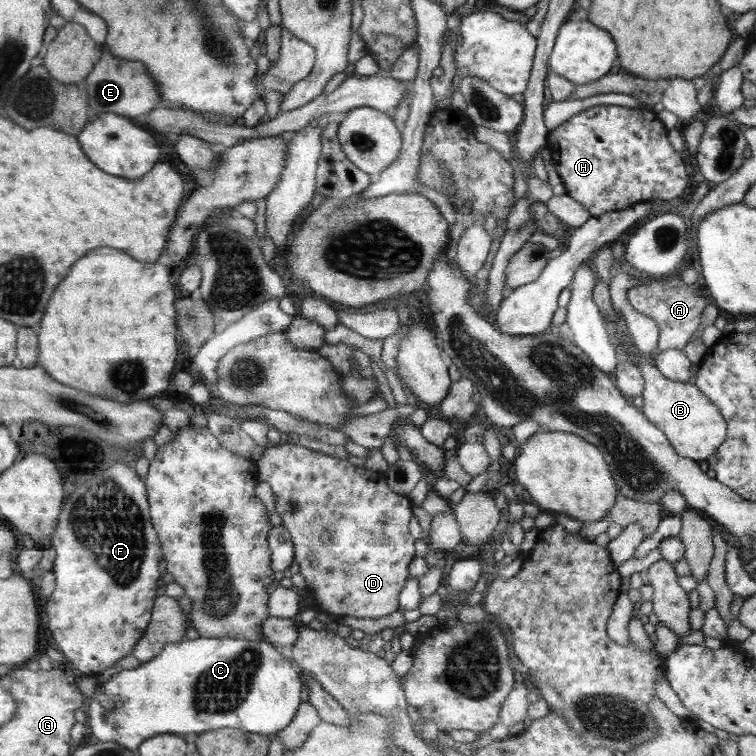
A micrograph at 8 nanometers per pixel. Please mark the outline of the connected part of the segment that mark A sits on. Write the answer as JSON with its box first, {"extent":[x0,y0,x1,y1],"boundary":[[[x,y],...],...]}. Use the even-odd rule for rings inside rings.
{"extent":[628,273,707,352],"boundary":[[[680,273],[674,274],[668,280],[645,278],[645,281],[646,283],[640,286],[631,286],[628,289],[628,302],[634,307],[634,310],[652,318],[660,327],[660,338],[657,344],[659,352],[670,348],[683,350],[693,336],[703,328],[700,318],[702,318],[702,312],[707,303],[700,292],[699,282],[686,285],[682,282]]]}

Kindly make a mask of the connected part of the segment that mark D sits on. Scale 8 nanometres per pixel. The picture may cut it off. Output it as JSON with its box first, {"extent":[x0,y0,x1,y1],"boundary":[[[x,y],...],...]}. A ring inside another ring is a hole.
{"extent":[255,441,415,620],"boundary":[[[282,441],[275,447],[268,447],[255,463],[258,469],[258,480],[268,482],[273,490],[275,510],[278,512],[280,518],[282,518],[283,527],[290,533],[291,541],[294,545],[295,560],[298,563],[300,574],[302,574],[306,581],[305,589],[320,604],[320,611],[339,620],[347,616],[362,619],[378,619],[398,611],[399,594],[402,588],[404,588],[405,582],[410,577],[409,564],[415,557],[415,539],[410,535],[410,531],[408,531],[408,522],[410,522],[410,517],[413,515],[413,505],[407,495],[398,494],[390,490],[386,482],[385,471],[374,472],[373,470],[368,470],[365,466],[354,465],[348,459],[336,458],[335,456],[310,450],[304,446],[295,445],[287,441]]]}

